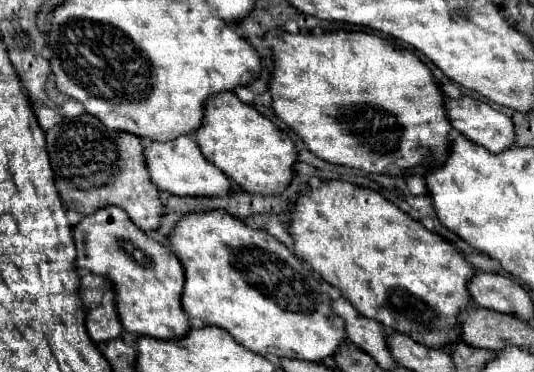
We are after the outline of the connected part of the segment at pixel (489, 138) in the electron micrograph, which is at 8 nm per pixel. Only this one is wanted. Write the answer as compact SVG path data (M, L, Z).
M462 96L460 100L446 98L444 106L450 114L452 126L468 140L496 154L514 146L516 132L512 120L506 114L470 96Z

